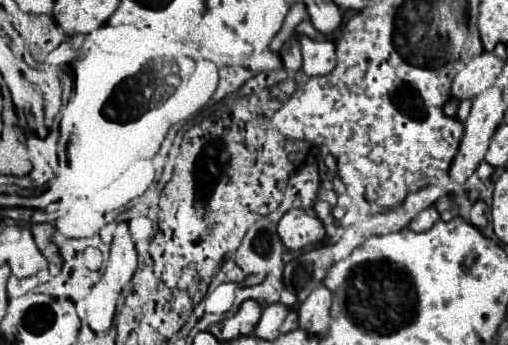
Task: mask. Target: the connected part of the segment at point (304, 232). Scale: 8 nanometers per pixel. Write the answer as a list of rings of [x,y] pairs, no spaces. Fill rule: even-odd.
[[[289,210],[277,224],[277,234],[285,248],[301,250],[307,244],[317,244],[325,238],[325,228],[317,216],[307,214],[305,210]]]

